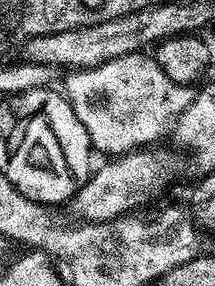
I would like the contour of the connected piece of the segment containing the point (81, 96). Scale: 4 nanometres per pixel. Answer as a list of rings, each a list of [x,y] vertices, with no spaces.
[[[137,51],[124,57],[116,57],[116,61],[108,61],[99,67],[89,67],[83,71],[70,71],[67,74],[64,94],[76,117],[80,117],[80,128],[90,138],[90,143],[98,151],[103,151],[106,157],[117,157],[127,151],[137,151],[154,145],[157,139],[169,136],[173,132],[178,118],[188,109],[196,94],[193,86],[185,87],[176,81],[171,81],[164,69],[156,65],[149,54]]]

